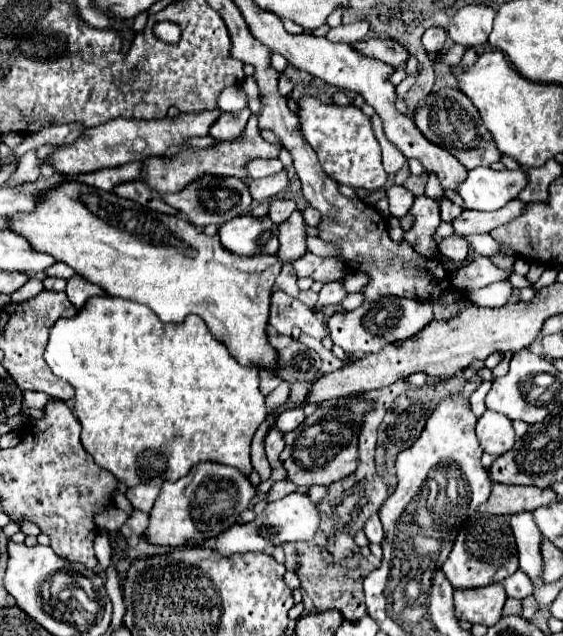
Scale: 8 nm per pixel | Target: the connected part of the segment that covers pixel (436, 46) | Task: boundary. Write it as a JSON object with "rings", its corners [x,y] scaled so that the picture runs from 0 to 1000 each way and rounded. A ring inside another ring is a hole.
{"rings":[[[766,42],[751,52],[751,74],[758,83],[780,83],[790,74],[794,52],[787,42]]]}

